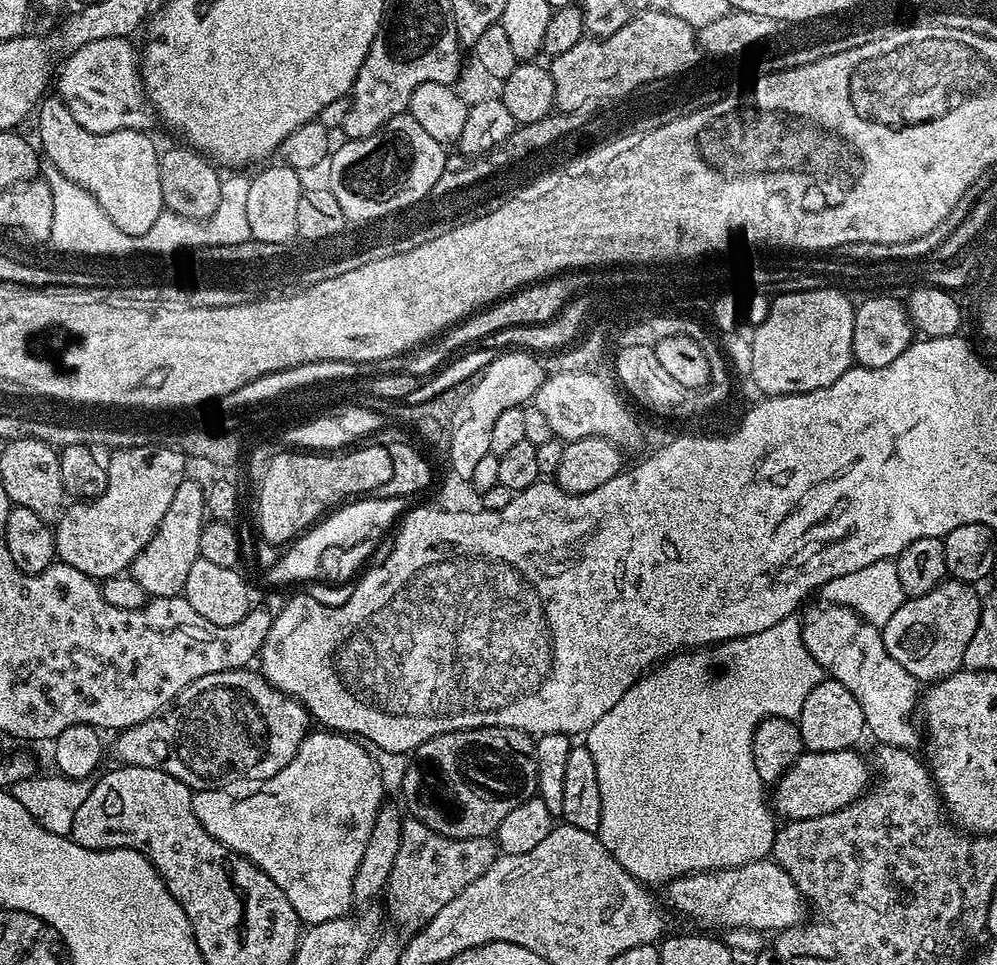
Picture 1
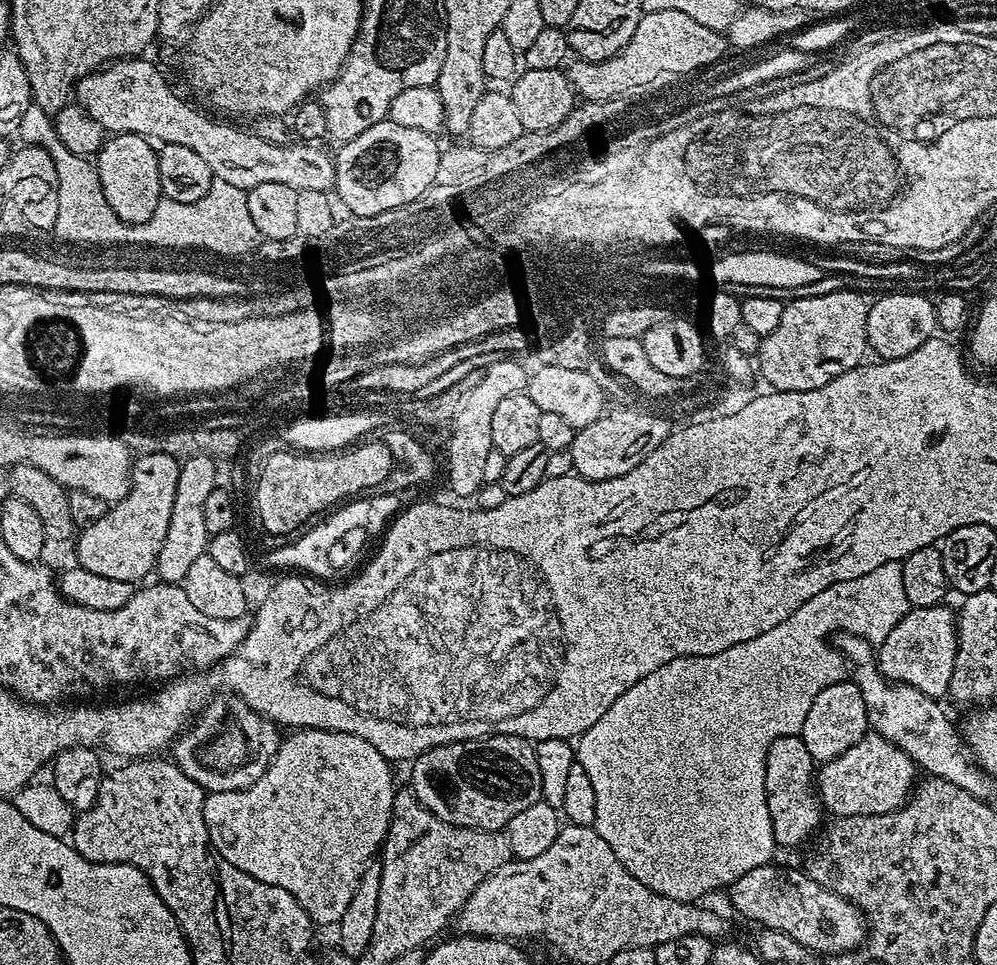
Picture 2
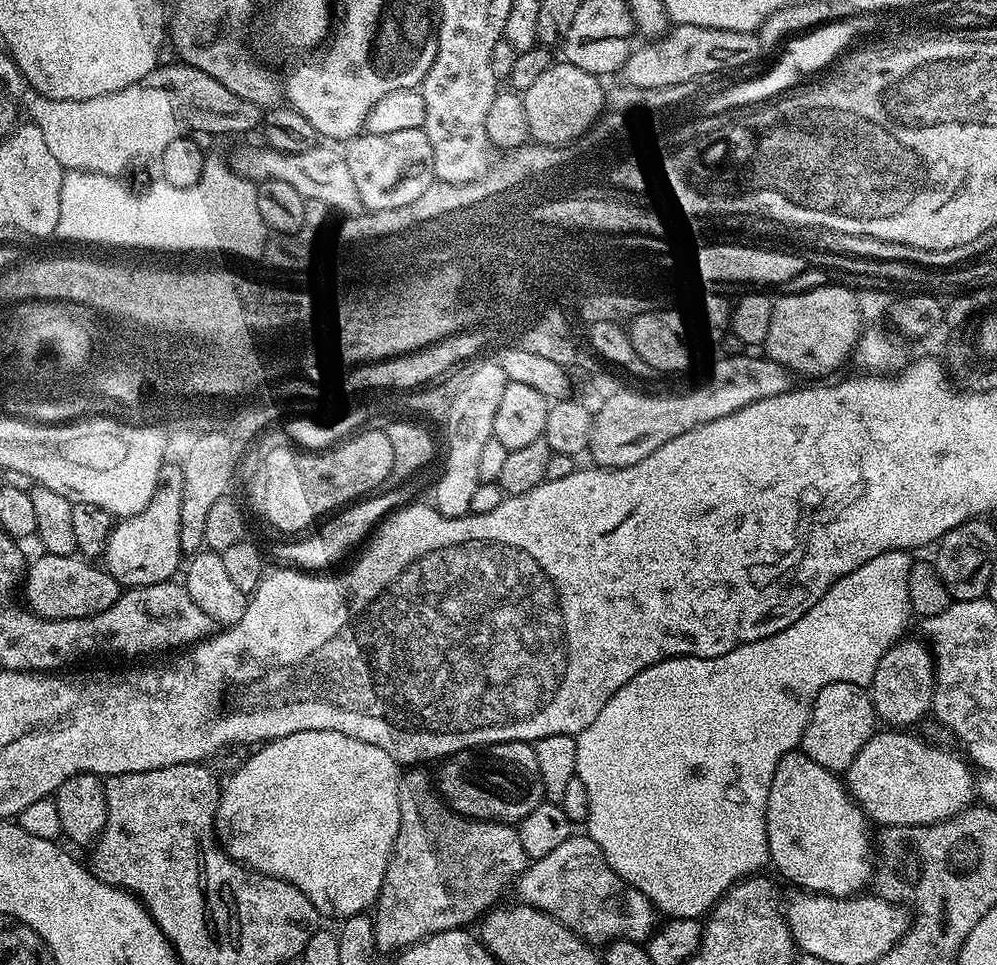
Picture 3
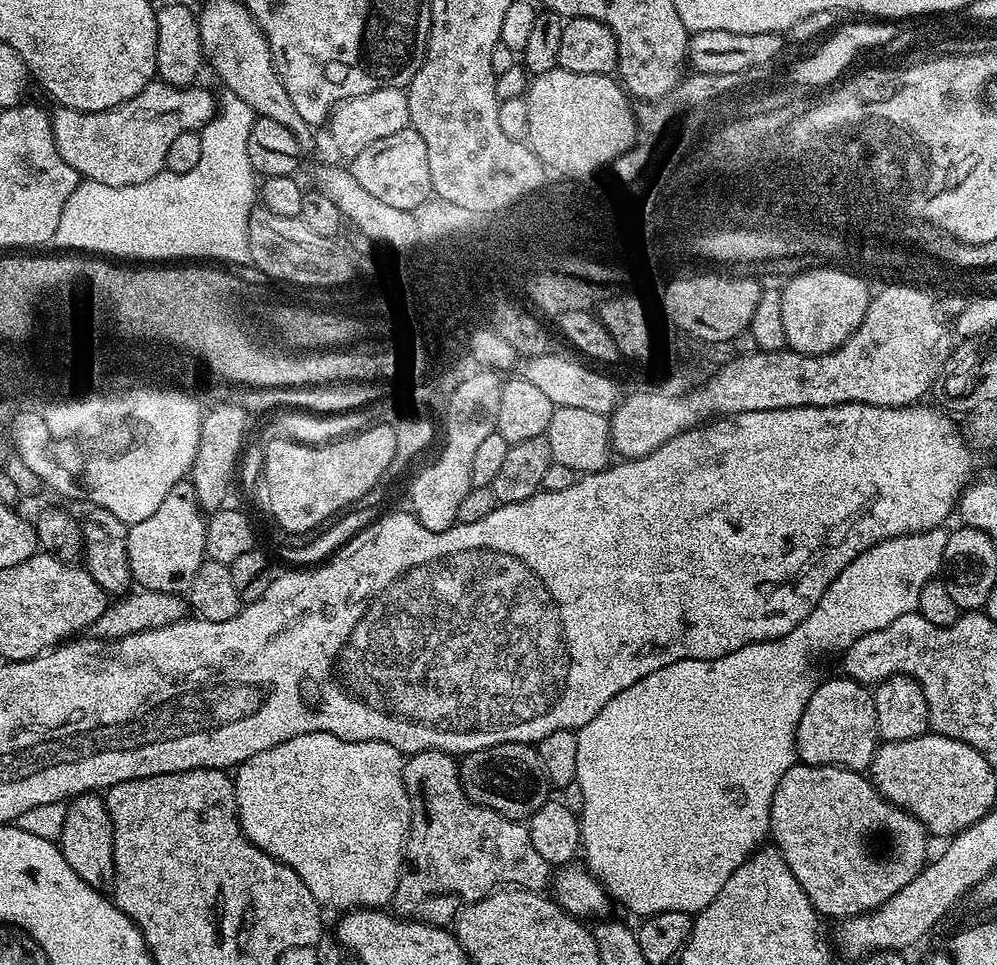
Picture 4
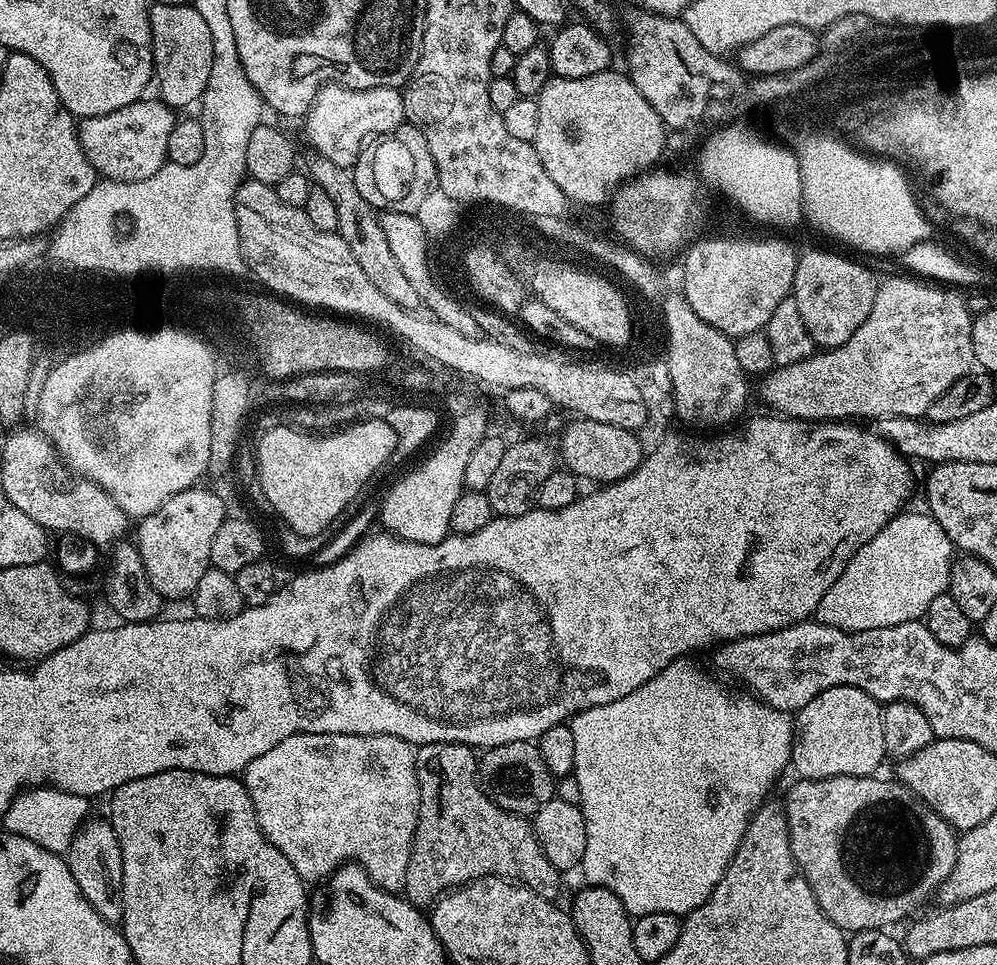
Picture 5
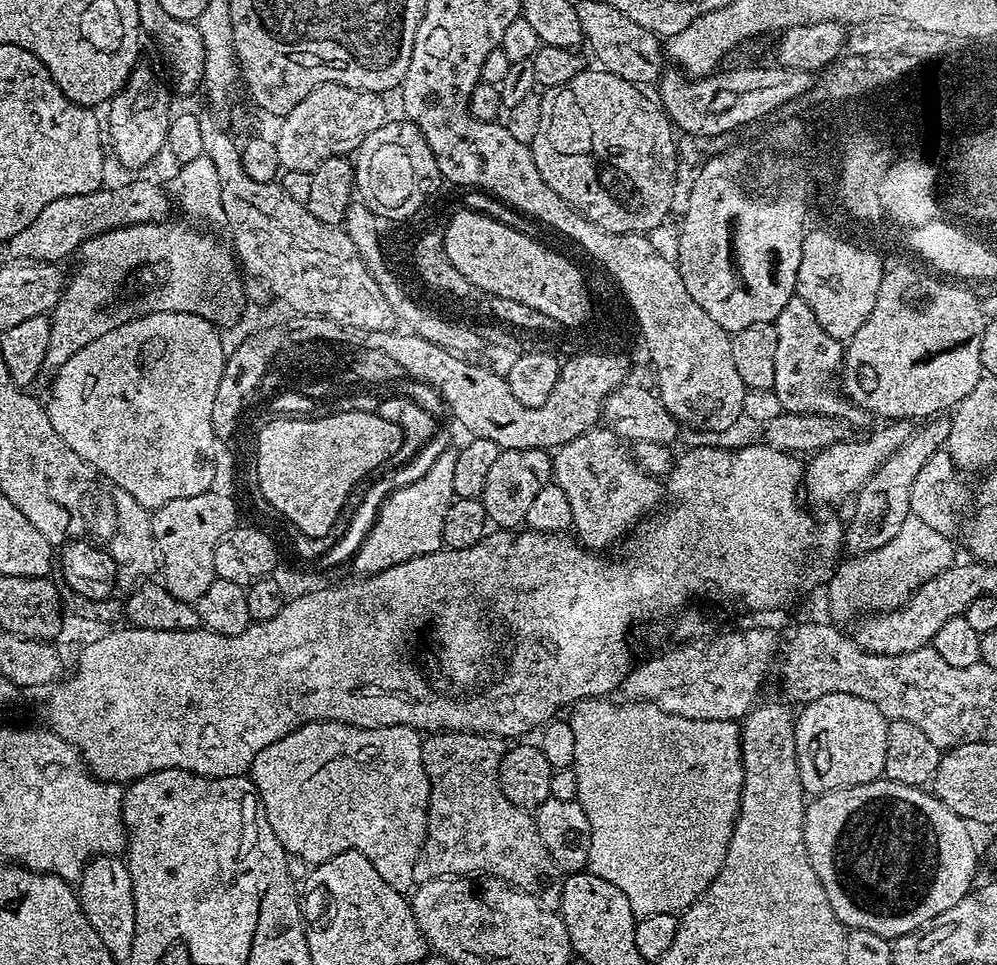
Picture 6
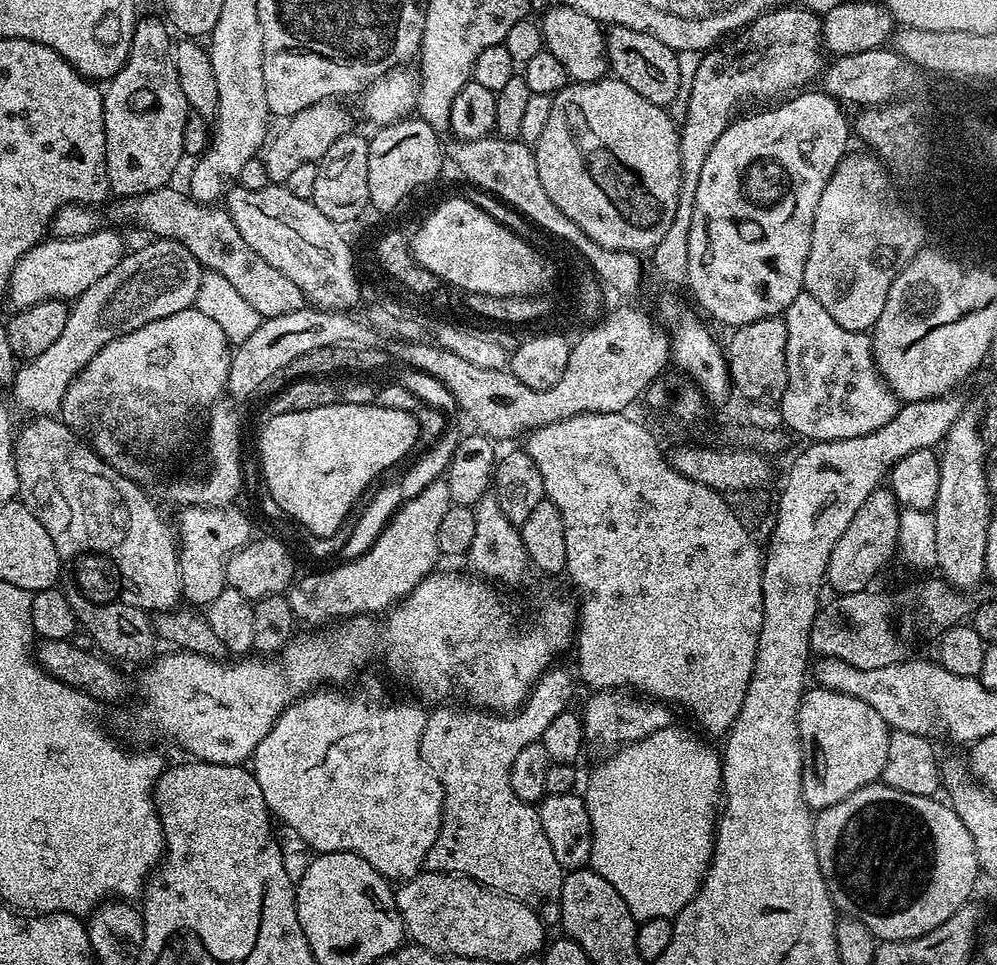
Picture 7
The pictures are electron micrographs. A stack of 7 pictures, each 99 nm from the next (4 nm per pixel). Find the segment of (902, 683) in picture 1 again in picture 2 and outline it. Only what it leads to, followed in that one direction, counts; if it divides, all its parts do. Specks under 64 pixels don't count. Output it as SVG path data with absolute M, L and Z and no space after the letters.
M841 632L835 637L834 646L849 665L856 667L854 682L862 690L862 702L866 702L868 726L877 732L886 742L894 742L915 762L921 773L937 776L946 782L954 782L962 790L975 793L976 775L981 775L981 768L974 763L961 733L952 725L950 717L944 713L939 699L922 694L905 684L893 684L880 672L877 653L873 645L862 636Z

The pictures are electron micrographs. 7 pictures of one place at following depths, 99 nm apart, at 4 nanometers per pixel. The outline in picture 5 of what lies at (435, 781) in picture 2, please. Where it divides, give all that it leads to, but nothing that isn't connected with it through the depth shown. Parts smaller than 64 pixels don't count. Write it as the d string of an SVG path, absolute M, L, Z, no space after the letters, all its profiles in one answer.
M530 740L506 742L487 749L478 760L478 779L480 787L497 806L525 818L554 799L554 778L550 770L546 770L542 754Z

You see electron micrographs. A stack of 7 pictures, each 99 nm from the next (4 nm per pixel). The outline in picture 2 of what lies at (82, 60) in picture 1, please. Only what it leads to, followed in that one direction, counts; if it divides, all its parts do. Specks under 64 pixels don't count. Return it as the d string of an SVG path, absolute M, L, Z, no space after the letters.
M117 58L90 75L81 76L74 85L74 100L105 133L133 132L135 136L143 136L161 145L190 146L190 150L210 166L213 177L230 182L230 186L247 190L262 186L262 182L282 182L297 192L326 192L337 181L333 157L327 156L319 148L319 143L275 144L257 136L255 131L243 132L232 125L235 123L225 122L207 111L199 112L168 85L159 66L151 64L148 58Z

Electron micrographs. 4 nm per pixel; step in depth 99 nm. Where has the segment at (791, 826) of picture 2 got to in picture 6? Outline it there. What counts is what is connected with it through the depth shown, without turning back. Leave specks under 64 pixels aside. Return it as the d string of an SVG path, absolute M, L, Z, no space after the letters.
M887 778L871 780L862 786L850 786L842 790L824 792L820 796L809 799L804 809L804 841L810 858L810 866L814 866L814 874L818 874L818 882L822 882L822 890L826 890L826 898L830 898L830 906L837 920L845 929L861 928L894 941L902 934L910 934L914 930L924 928L938 914L950 910L954 902L962 902L966 894L974 887L972 879L976 876L976 844L972 841L973 829L969 821L963 820L950 806L946 806L931 791L914 784L899 784Z

